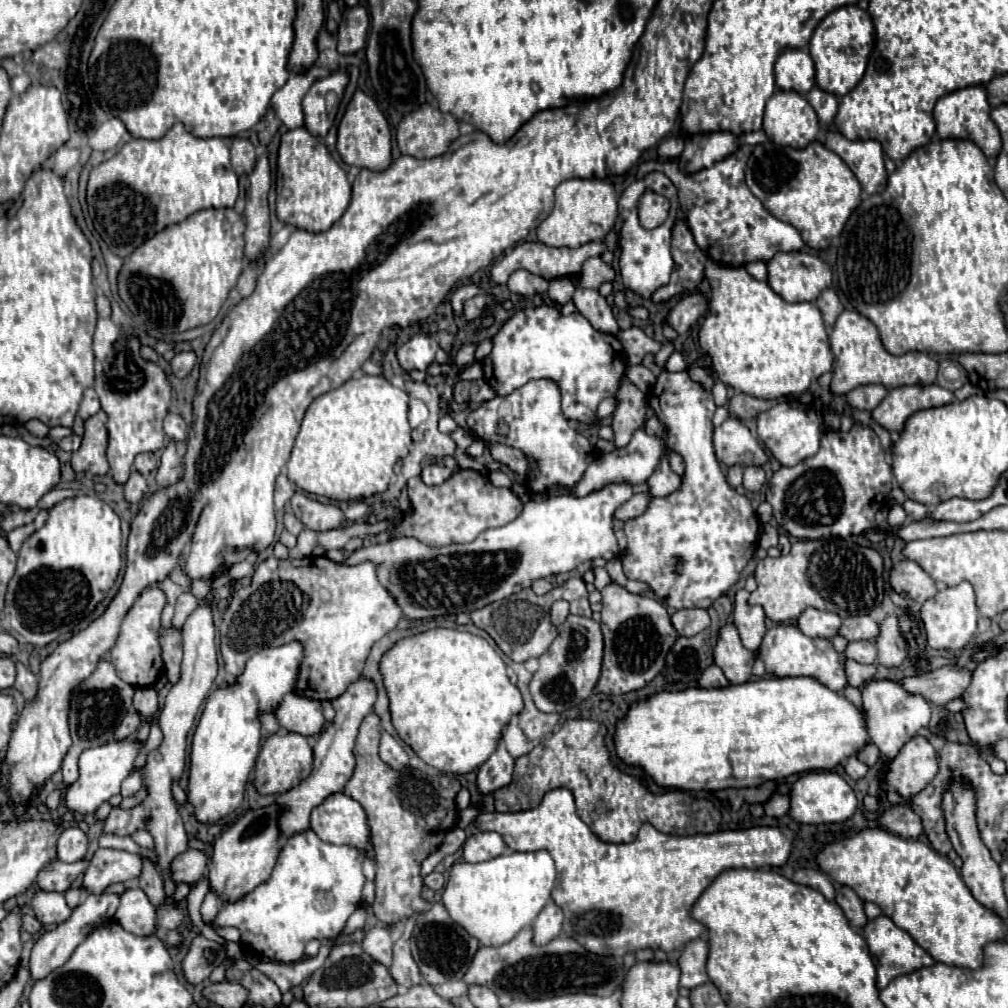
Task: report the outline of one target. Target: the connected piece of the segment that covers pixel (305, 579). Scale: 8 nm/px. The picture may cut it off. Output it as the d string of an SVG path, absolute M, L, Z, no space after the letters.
M269 556L257 566L251 584L237 590L231 598L221 624L221 656L227 664L227 672L237 676L245 668L247 658L257 650L301 640L305 644L305 660L299 670L297 694L313 700L335 700L345 692L349 682L355 682L361 676L371 646L391 632L399 620L401 610L397 610L393 598L389 598L385 588L377 582L377 568L371 562L347 566L337 564L327 556L309 556L305 560L277 560L275 556Z

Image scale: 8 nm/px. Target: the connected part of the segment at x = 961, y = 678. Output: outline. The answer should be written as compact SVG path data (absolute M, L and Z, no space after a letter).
M943 666L931 670L929 674L919 674L901 680L909 690L927 698L929 704L943 706L955 698L961 698L963 692L971 686L971 672L961 666Z

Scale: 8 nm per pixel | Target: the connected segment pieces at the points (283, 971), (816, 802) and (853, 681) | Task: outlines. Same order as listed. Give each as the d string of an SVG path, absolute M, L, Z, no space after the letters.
M323 944L319 954L313 960L301 960L293 964L281 964L281 962L271 962L271 960L261 960L255 968L263 972L267 978L271 978L281 992L291 990L293 986L305 982L317 968L323 966L327 954L329 954L329 944Z
M809 772L791 786L789 814L801 824L837 824L849 820L857 810L857 798L851 786L837 772Z
M847 662L847 664L845 664L845 672L847 672L847 680L849 680L851 686L861 686L861 684L865 684L869 678L875 676L877 666L875 666L875 664Z

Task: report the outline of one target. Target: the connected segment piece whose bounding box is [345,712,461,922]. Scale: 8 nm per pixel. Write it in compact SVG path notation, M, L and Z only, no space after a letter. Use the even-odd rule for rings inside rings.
M371 712L365 716L355 740L353 754L357 758L357 766L345 786L345 794L361 802L371 826L371 842L377 862L373 912L381 922L397 922L405 916L417 912L423 914L427 910L427 902L421 898L423 882L419 868L421 862L443 842L441 834L437 836L437 830L447 832L457 824L459 810L455 806L455 796L461 790L461 784L457 778L447 774L431 776L413 768L395 772L377 754L379 736L381 720L375 712ZM401 802L405 802L405 806ZM419 818L425 818L425 824L421 824Z

